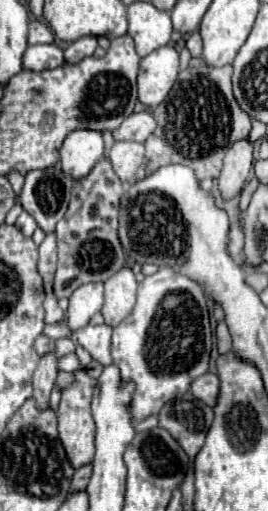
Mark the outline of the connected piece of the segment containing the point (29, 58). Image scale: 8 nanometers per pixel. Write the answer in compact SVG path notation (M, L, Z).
M37 44L29 46L25 56L23 56L23 66L25 70L47 70L47 68L57 68L61 66L63 60L63 50L57 44Z

